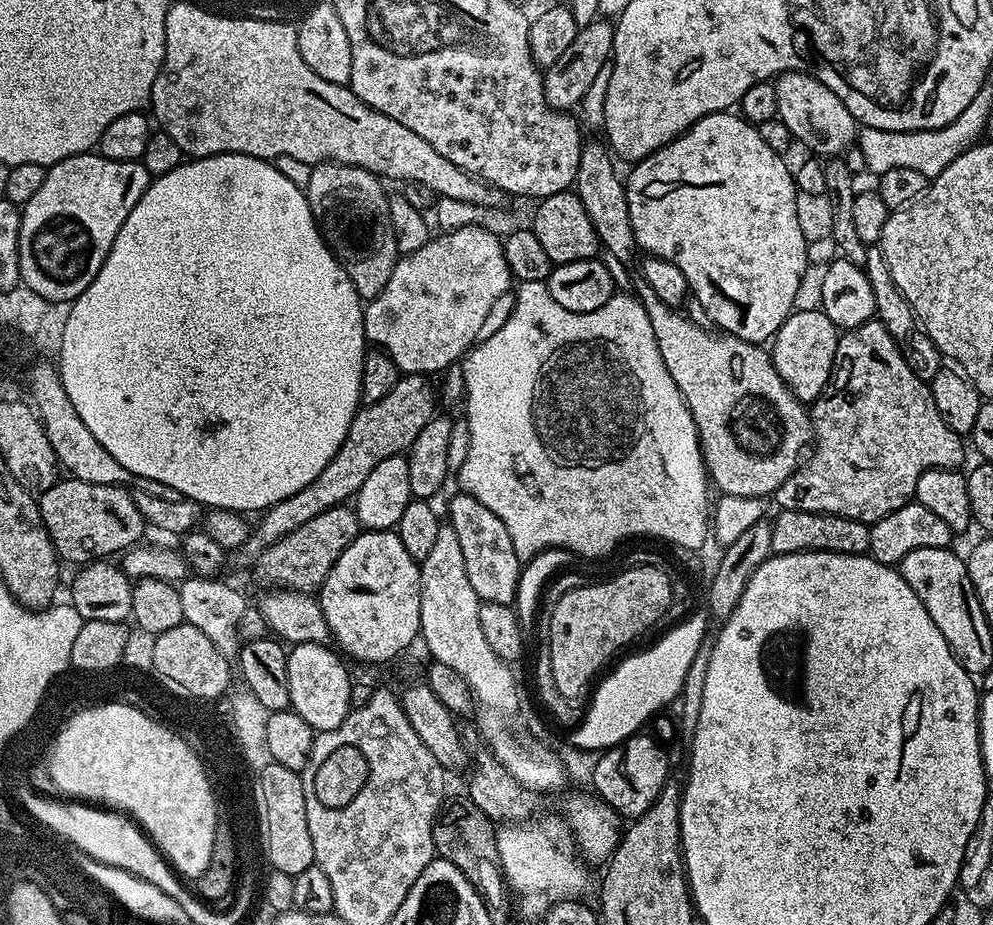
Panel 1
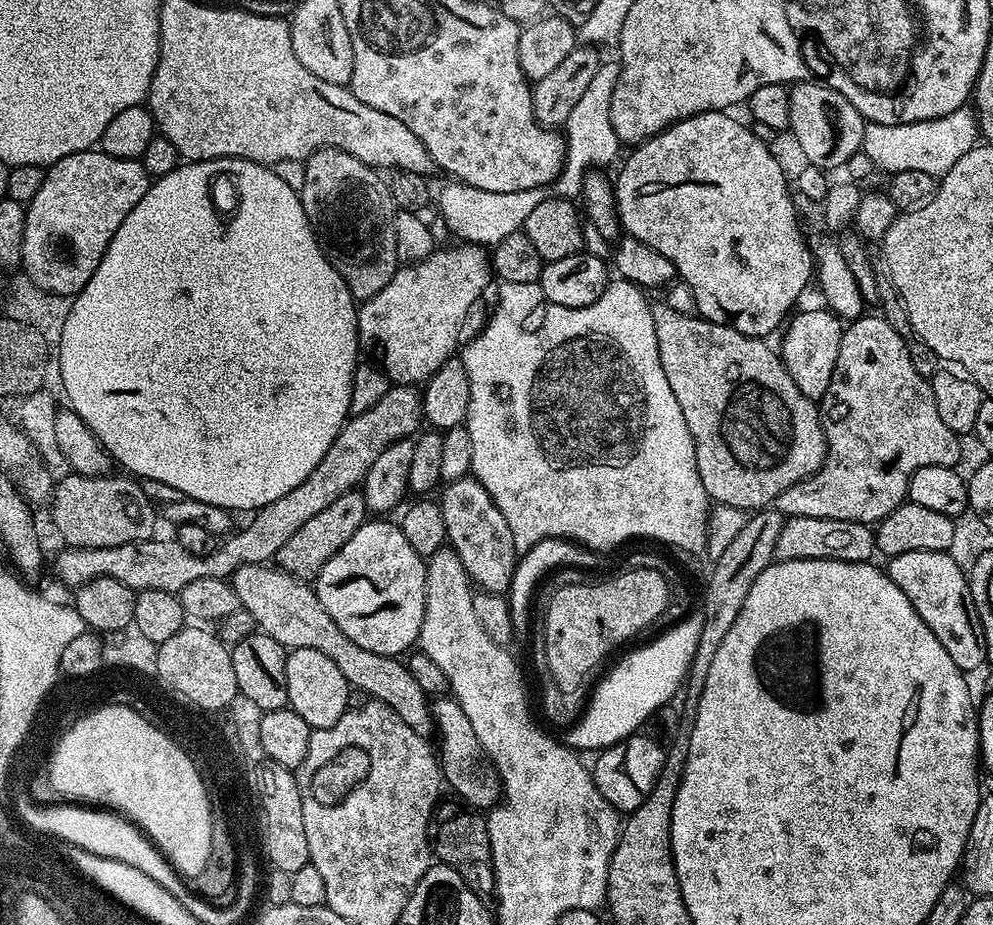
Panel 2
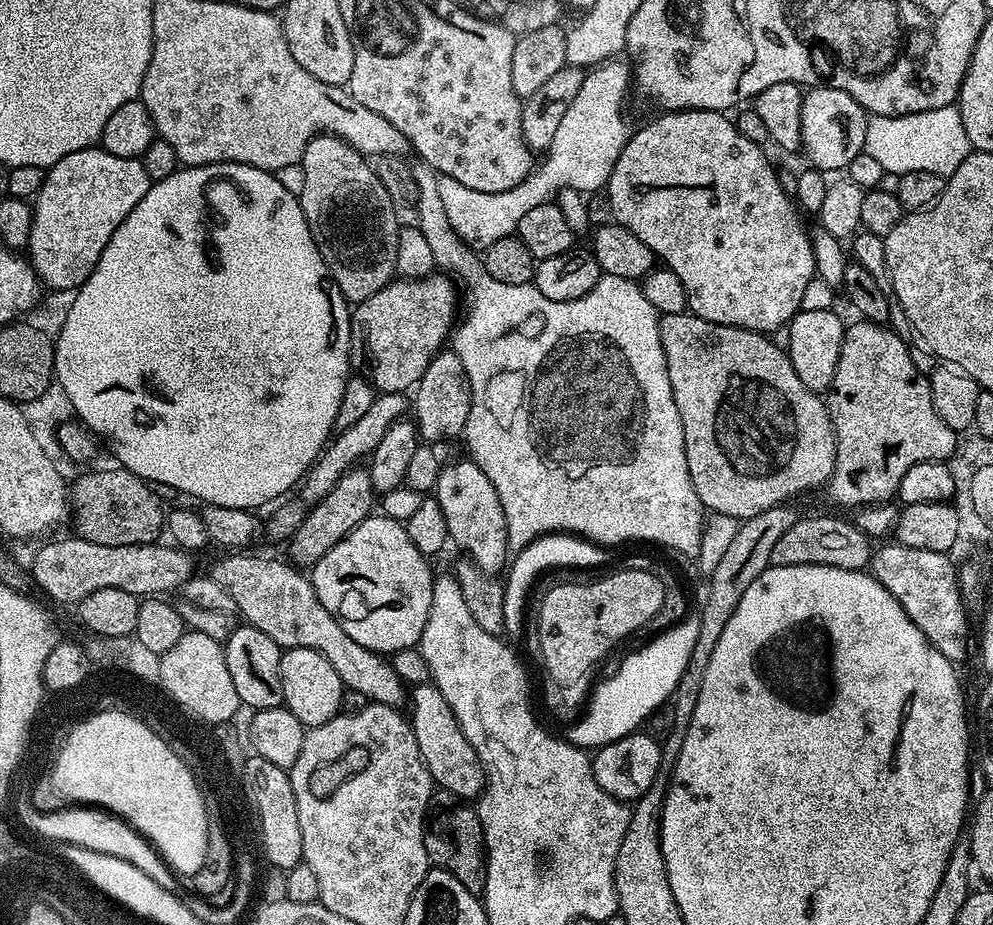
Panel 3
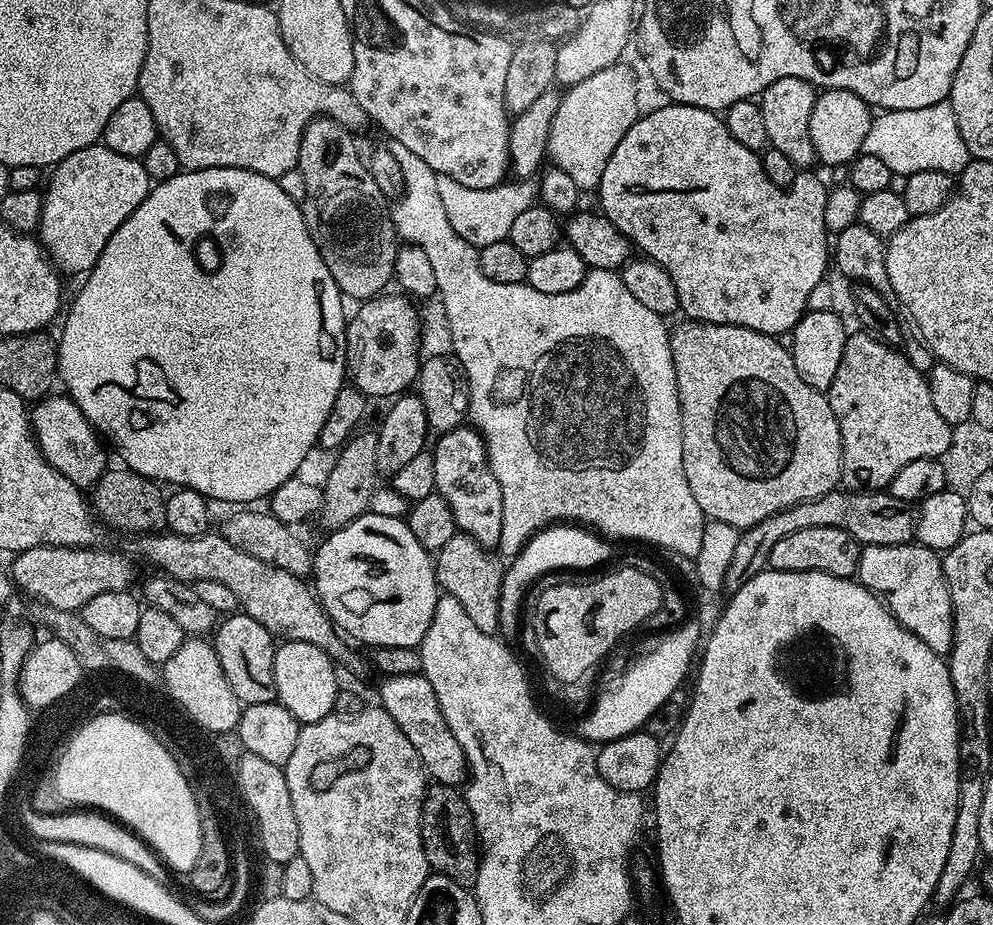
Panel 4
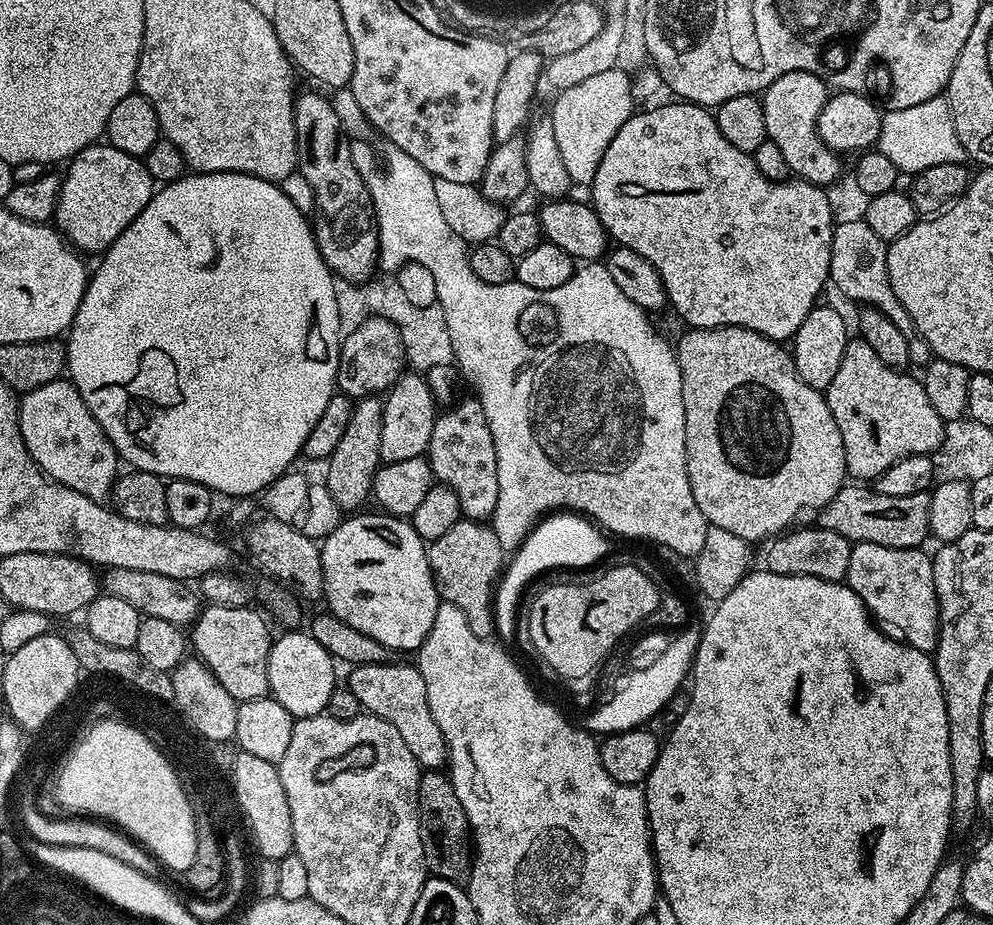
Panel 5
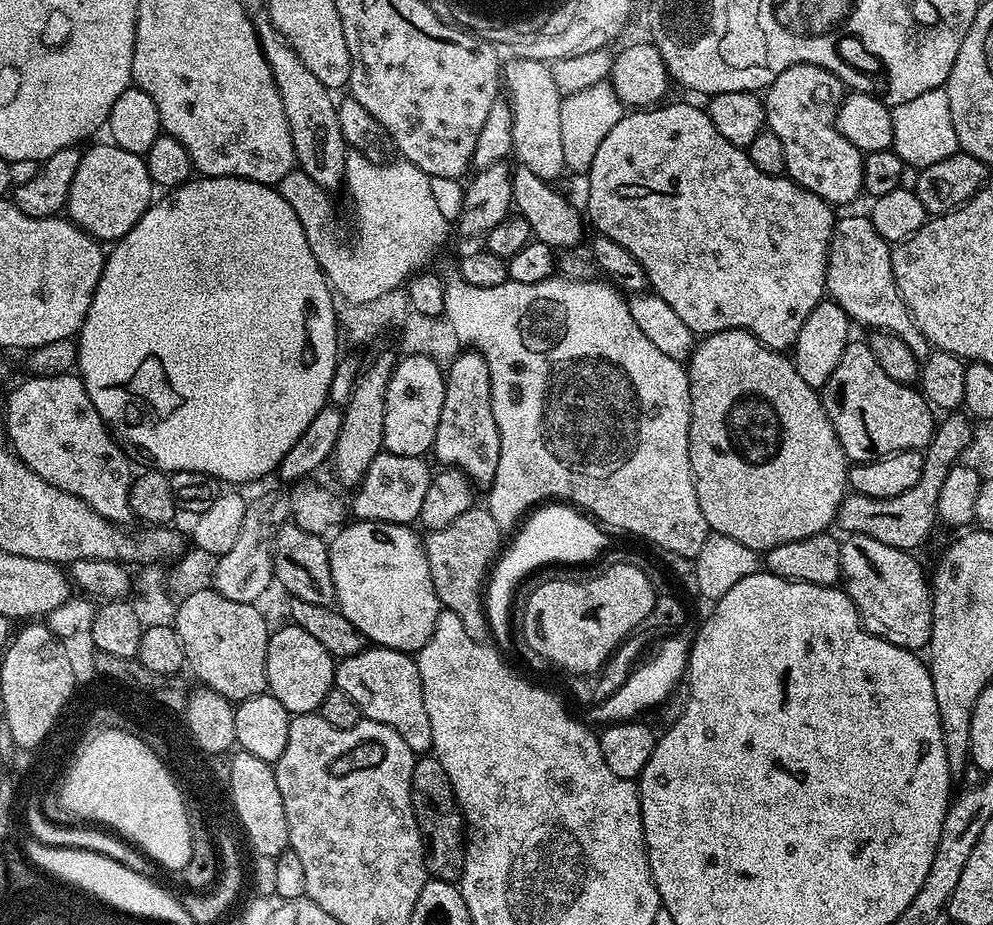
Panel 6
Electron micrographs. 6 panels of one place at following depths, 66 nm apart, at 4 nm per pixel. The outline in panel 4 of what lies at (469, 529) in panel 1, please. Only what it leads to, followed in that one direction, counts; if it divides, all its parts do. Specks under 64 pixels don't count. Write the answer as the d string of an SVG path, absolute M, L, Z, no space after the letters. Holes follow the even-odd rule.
M461 426L435 437L430 451L434 458L436 493L446 498L457 529L466 533L483 548L495 549L502 534L502 486L488 468L486 446L472 426ZM436 442L436 445L434 445Z

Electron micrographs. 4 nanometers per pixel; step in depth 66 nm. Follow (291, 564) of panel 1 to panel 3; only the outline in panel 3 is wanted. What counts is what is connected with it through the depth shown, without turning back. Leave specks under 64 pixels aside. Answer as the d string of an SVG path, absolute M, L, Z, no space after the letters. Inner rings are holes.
M354 466L346 474L342 474L334 490L330 490L326 498L322 498L307 509L303 522L298 526L296 533L290 537L287 547L289 546L288 552L292 555L291 563L296 566L303 566L302 564L311 566L318 563L322 554L326 554L326 550L342 542L342 538L346 538L350 530L354 530L365 518L373 515L372 496L374 497L374 489L367 467Z

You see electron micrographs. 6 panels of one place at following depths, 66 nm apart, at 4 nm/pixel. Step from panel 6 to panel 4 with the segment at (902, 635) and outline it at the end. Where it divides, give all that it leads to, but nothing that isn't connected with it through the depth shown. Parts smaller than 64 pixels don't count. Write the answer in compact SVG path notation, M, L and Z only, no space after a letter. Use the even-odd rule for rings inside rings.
M919 542L894 546L865 544L860 549L855 579L863 588L875 592L892 617L903 628L910 630L910 634L922 638L930 650L947 657L952 649L952 603L944 577L944 565L938 553Z

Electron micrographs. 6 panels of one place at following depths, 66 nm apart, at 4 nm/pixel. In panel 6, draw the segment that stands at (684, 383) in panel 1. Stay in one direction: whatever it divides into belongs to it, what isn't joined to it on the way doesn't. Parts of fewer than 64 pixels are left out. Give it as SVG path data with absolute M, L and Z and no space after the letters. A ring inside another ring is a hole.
M728 328L724 332L705 335L693 348L692 355L686 361L690 386L688 453L692 467L692 481L698 494L698 506L702 506L702 514L709 529L715 535L734 538L734 542L742 542L742 546L750 546L750 550L761 554L769 552L774 546L782 546L782 542L798 542L798 538L810 538L819 532L828 532L833 527L836 512L849 491L850 461L844 455L842 446L834 434L834 426L824 409L821 393L806 386L806 382L802 382L802 374L798 374L795 363L784 356L787 355L783 351L766 347L757 336L744 331L743 328Z

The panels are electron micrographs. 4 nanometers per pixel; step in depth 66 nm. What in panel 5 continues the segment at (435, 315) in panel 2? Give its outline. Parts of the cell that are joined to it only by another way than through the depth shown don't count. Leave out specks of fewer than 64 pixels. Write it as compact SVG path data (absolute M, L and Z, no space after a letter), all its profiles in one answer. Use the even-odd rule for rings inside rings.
M369 315L353 333L343 337L336 387L349 398L384 394L396 383L405 368L403 342L396 325L380 316Z

